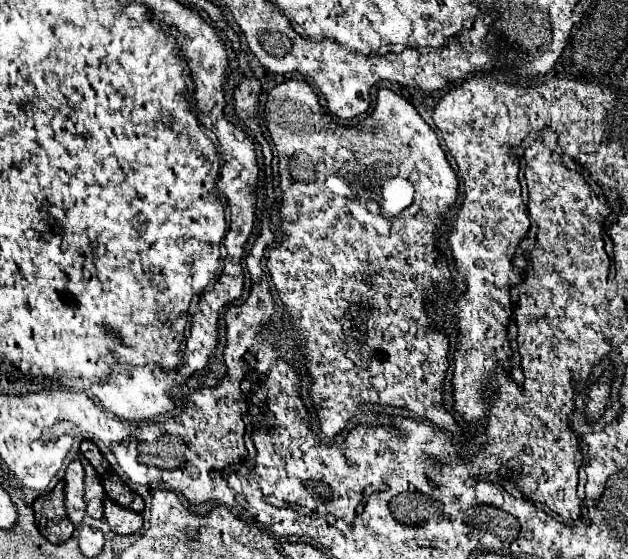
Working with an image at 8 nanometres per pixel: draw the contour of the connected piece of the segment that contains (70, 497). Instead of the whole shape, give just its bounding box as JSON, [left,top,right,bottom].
[66,459,86,525]

